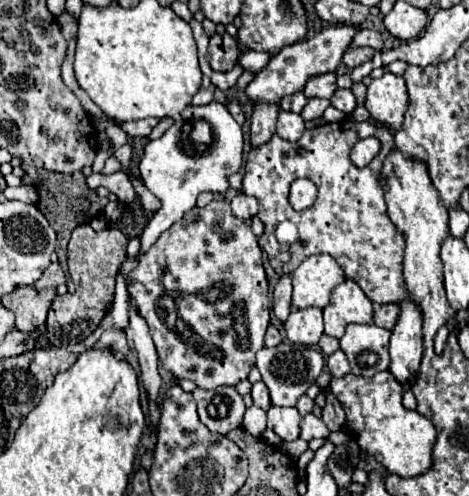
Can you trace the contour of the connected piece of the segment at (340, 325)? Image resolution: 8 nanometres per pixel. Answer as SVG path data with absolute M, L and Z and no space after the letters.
M346 279L334 289L330 303L324 307L324 333L340 339L350 323L372 323L372 301L356 281Z

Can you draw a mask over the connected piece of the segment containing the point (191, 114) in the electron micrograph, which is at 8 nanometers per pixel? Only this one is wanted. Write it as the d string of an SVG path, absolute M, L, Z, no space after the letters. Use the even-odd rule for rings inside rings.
M212 101L202 107L186 107L182 111L182 121L174 121L172 127L158 139L148 141L144 145L144 153L138 163L138 173L144 185L162 201L160 211L150 219L144 233L140 235L142 249L140 255L146 253L160 233L164 233L172 223L180 221L186 211L190 211L196 205L196 197L204 191L210 193L224 193L228 189L228 177L232 173L238 173L242 167L242 149L244 149L244 137L240 125L234 121L234 117L228 113L226 105ZM198 119L208 121L210 125L210 137L212 141L196 143L190 133L194 131L194 123ZM184 133L188 137L184 137Z

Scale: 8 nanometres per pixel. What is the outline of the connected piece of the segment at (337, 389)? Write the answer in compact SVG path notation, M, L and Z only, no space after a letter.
M390 371L376 373L374 377L358 377L348 373L346 377L334 377L328 391L340 401L346 411L346 429L358 441L360 449L382 463L390 473L400 477L414 477L430 469L432 447L436 441L436 429L430 419L418 411L410 411L402 405L402 385L390 375Z

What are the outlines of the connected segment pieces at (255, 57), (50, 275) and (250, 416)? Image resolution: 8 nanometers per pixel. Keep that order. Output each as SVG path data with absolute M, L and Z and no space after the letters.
M248 50L246 53L240 56L239 63L245 71L257 74L264 67L266 67L269 60L269 53Z
M52 263L52 265L44 271L44 275L34 283L34 287L36 287L36 289L58 287L60 283L64 283L64 273L62 273L62 269L60 269L58 263Z
M248 407L246 413L244 413L242 427L254 435L254 437L260 437L266 429L266 411L260 409L260 407Z

